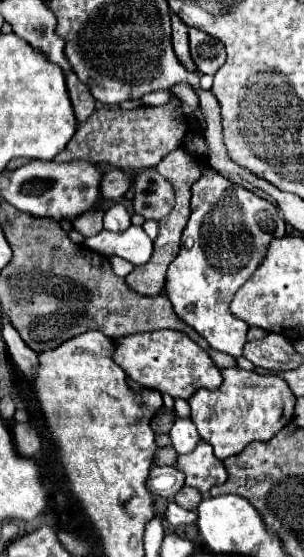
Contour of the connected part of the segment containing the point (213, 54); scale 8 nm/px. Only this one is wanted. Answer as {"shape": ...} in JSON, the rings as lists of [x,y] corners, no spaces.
{"shape":[[[191,27],[189,29],[189,43],[191,43],[191,57],[197,65],[199,73],[215,75],[217,69],[225,61],[225,47],[219,39]]]}

